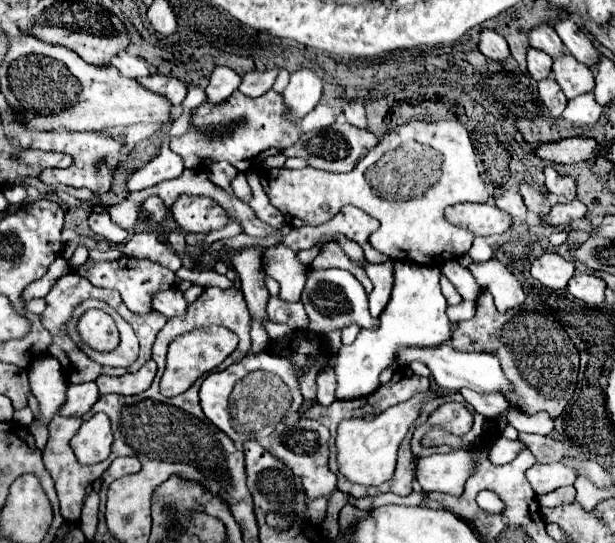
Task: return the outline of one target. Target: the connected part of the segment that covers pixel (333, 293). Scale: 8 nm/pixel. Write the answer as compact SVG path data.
M322 270L322 272L308 272L308 280L302 292L302 304L310 318L310 330L316 334L328 334L330 330L342 330L344 326L358 322L366 330L376 330L380 326L378 318L372 318L366 310L368 296L362 284L346 270Z

